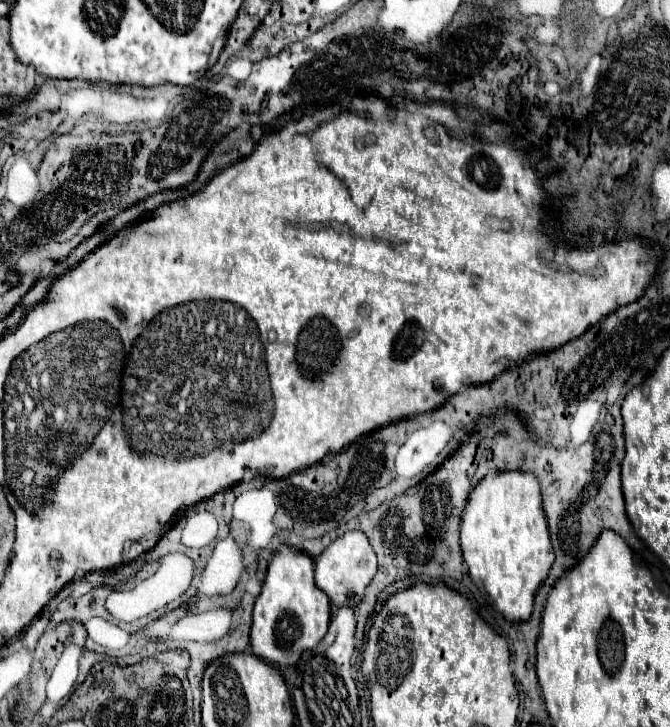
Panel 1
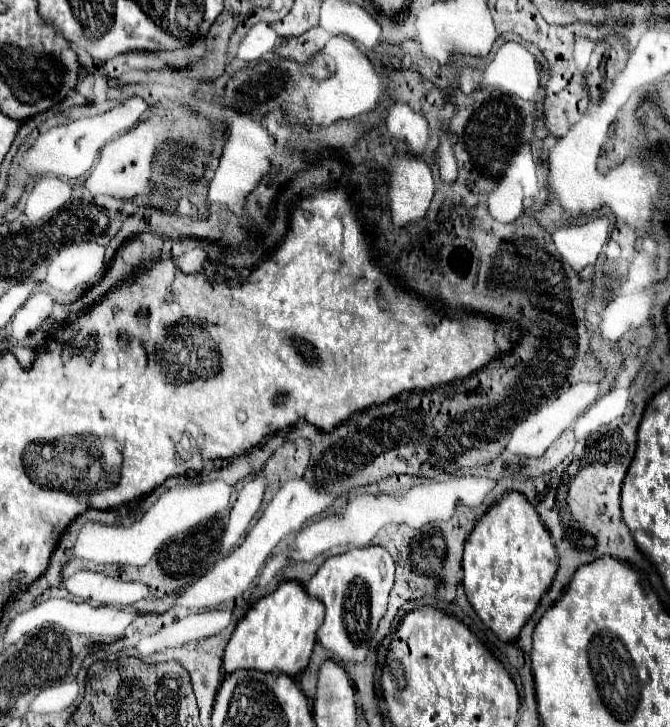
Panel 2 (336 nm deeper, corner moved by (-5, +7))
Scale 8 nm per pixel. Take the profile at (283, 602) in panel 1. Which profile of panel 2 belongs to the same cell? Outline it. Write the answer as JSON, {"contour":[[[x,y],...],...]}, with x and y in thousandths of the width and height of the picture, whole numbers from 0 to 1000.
{"contour":[[[424,798],[406,817],[388,823],[370,845],[355,856],[340,891],[334,897],[334,922],[376,919],[388,924],[424,924],[442,930],[451,924],[466,902],[472,869],[484,853],[484,831],[463,823],[445,798]]]}

